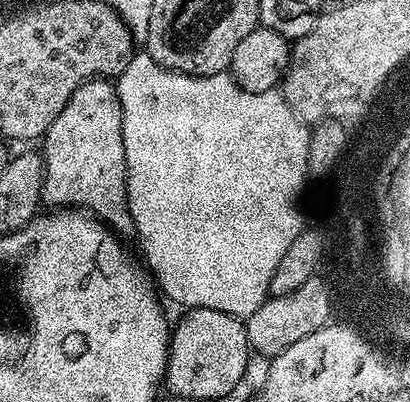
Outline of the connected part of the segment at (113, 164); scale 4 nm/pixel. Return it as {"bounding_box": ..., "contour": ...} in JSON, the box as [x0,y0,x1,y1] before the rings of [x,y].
{"bounding_box":[42,77,132,235],"contour":[[[101,77],[83,82],[66,100],[66,108],[58,112],[54,124],[42,139],[44,160],[44,189],[42,198],[52,208],[79,208],[100,219],[109,230],[117,235],[131,235],[132,217],[128,211],[128,185],[126,176],[126,148],[122,140],[122,108],[116,95],[115,85]]]}

